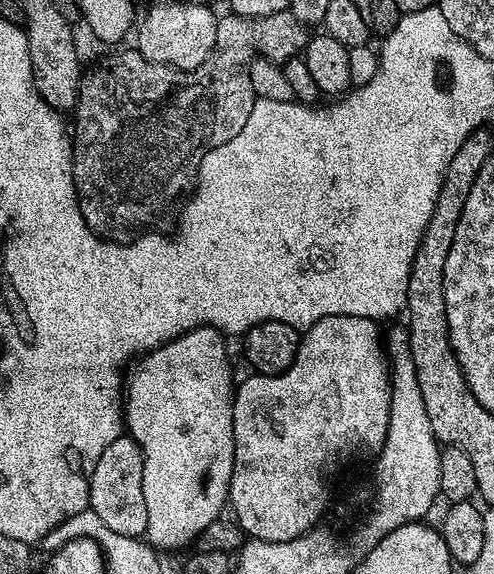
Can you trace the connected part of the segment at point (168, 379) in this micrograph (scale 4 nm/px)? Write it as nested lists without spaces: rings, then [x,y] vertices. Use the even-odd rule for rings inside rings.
[[[197,326],[141,355],[133,367],[134,375],[131,378],[129,375],[124,386],[124,426],[142,450],[144,464],[144,504],[148,504],[148,528],[144,538],[162,552],[178,550],[189,542],[191,545],[212,520],[223,517],[230,497],[236,377],[230,371],[230,354],[226,351],[225,341],[221,330]]]

